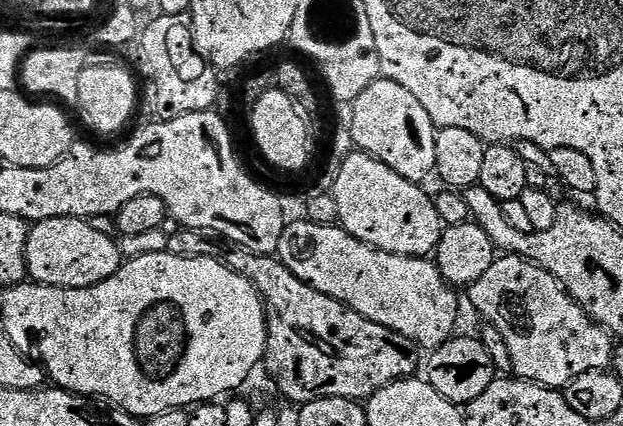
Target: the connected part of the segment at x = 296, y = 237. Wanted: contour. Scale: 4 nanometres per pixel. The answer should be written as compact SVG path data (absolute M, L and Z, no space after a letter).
M308 219L290 220L279 239L276 256L303 283L323 291L331 299L343 302L350 309L379 323L407 339L411 339L422 350L432 351L454 336L457 325L458 290L446 281L432 260L423 257L400 257L387 251L379 251L359 239L355 239L340 224L320 225Z

